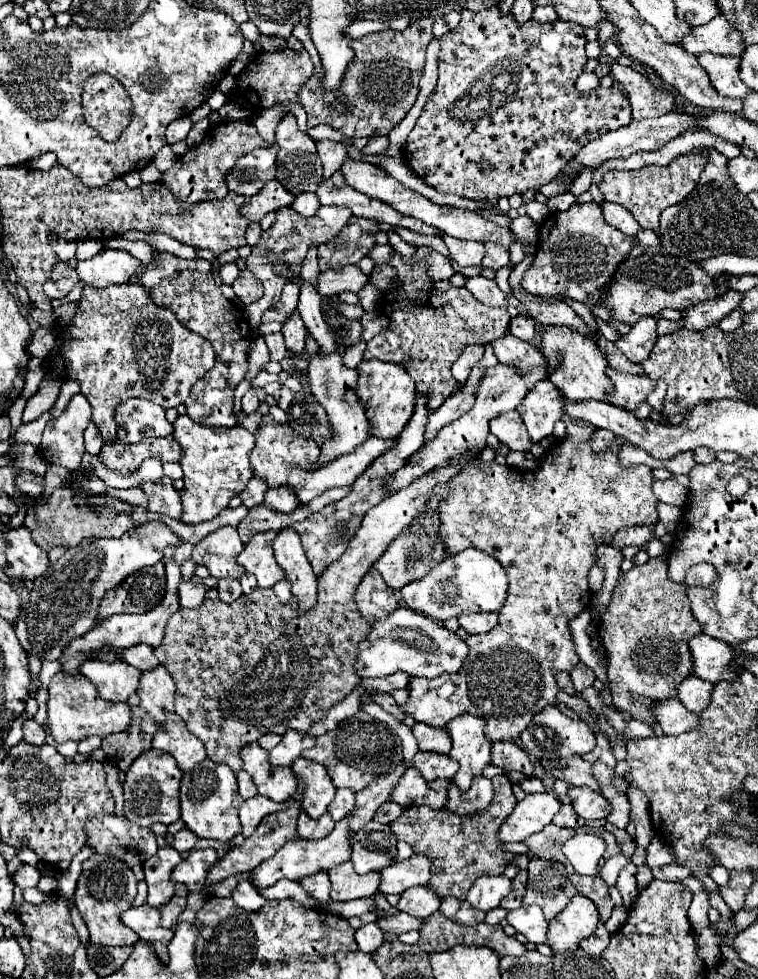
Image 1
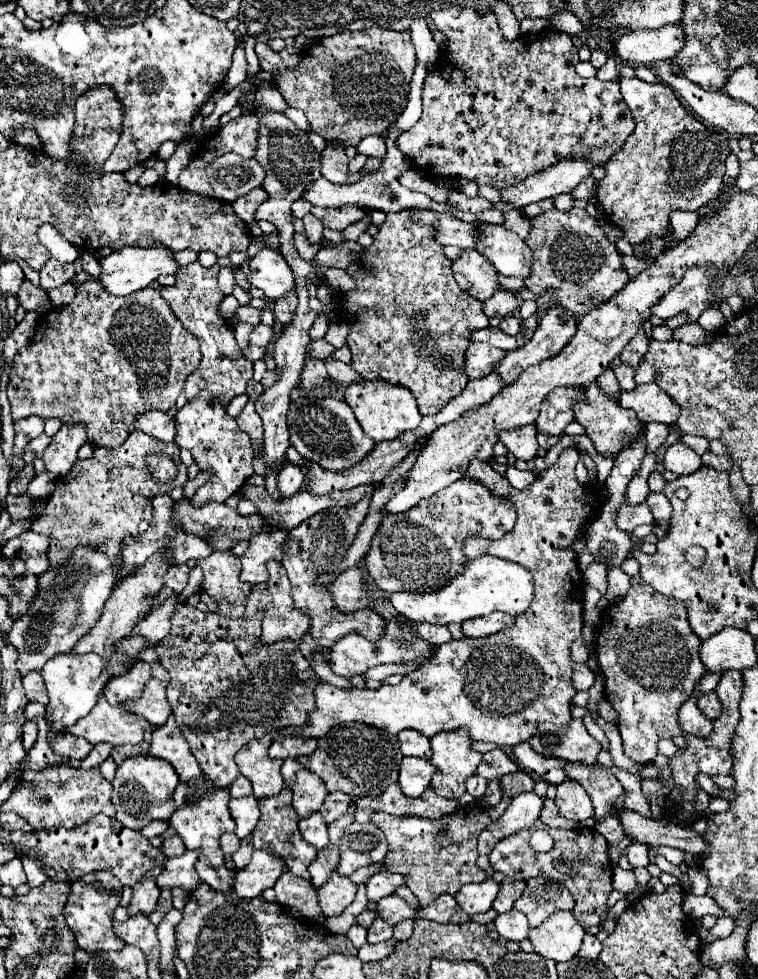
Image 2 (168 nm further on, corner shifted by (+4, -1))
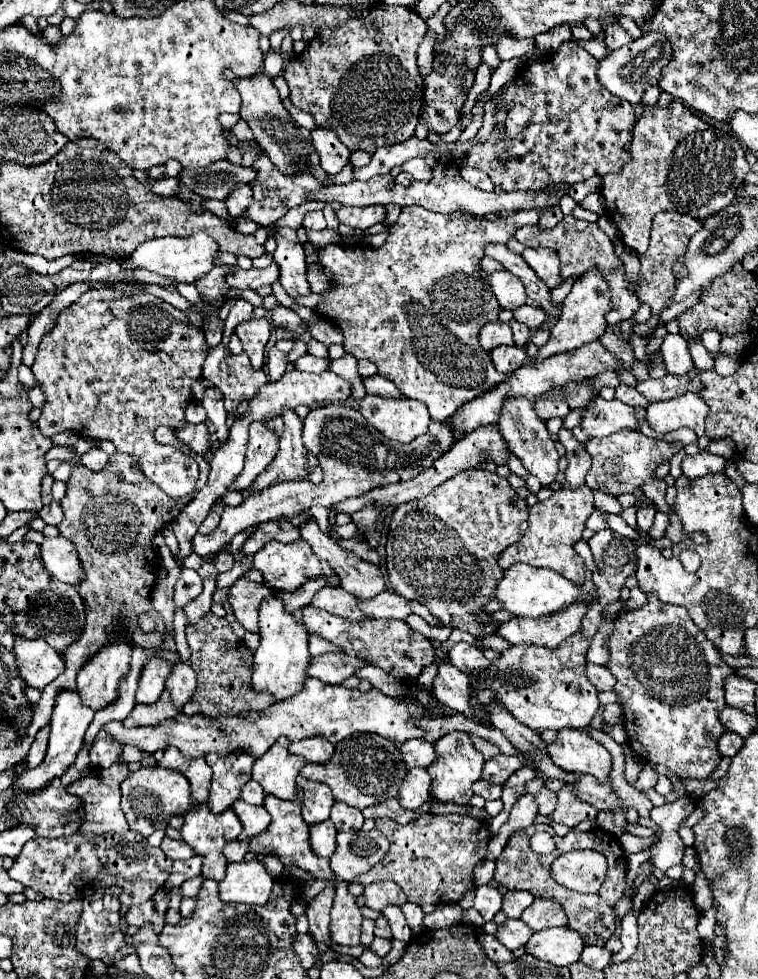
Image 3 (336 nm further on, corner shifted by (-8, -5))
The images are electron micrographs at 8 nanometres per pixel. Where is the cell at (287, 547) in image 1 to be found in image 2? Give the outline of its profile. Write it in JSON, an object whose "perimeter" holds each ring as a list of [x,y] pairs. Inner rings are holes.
{"perimeter":[[[268,562],[268,590],[272,604],[268,606],[262,622],[262,642],[276,642],[280,638],[300,640],[308,632],[308,614],[292,606],[292,584],[284,574],[282,562]]]}

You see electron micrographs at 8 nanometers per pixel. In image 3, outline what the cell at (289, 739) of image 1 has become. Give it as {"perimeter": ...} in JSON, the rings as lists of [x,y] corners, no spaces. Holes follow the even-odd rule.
{"perimeter":[[[306,738],[304,742],[296,742],[290,744],[292,754],[300,754],[304,756],[308,762],[316,762],[316,764],[326,764],[332,754],[334,754],[334,744],[328,742],[328,738]]]}

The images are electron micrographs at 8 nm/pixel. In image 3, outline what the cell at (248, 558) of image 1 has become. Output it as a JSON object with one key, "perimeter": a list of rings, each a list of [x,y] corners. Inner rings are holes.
{"perimeter":[[[302,538],[296,540],[296,542],[292,542],[292,544],[268,542],[262,550],[258,550],[252,556],[252,566],[264,574],[266,586],[276,588],[276,590],[284,590],[284,592],[294,592],[298,586],[302,586],[310,578],[326,578],[332,588],[340,586],[340,578],[334,572],[334,568],[326,560],[316,558],[316,554],[312,552],[312,548],[308,546],[308,542],[304,542]]]}

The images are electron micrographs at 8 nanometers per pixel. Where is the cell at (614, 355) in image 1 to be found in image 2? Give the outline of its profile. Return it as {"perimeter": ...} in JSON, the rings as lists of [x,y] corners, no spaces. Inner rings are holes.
{"perimeter":[[[618,364],[618,366],[616,366],[616,370],[614,370],[614,374],[616,374],[616,378],[618,378],[620,388],[624,388],[624,390],[632,390],[632,388],[636,386],[636,382],[634,382],[634,374],[636,374],[634,366]]]}

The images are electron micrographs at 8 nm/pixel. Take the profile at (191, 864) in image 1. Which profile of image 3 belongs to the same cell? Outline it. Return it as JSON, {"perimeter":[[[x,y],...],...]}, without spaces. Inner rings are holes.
{"perimeter":[[[196,854],[188,860],[176,860],[174,866],[172,866],[172,874],[170,878],[166,880],[164,888],[170,890],[174,886],[180,886],[182,882],[186,882],[188,878],[194,878],[194,876],[200,876],[200,868],[202,868],[202,858]]]}

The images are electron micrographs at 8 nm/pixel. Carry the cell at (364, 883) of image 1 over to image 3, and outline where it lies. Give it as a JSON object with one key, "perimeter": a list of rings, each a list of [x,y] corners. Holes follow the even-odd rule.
{"perimeter":[[[338,882],[334,906],[332,906],[332,922],[330,922],[332,942],[338,946],[358,946],[360,922],[362,922],[362,914],[358,910],[356,898],[348,892],[346,882]]]}

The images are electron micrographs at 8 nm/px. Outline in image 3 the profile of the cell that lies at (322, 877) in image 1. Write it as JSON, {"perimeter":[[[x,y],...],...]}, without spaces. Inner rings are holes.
{"perimeter":[[[300,792],[296,794],[294,800],[288,800],[288,802],[276,798],[276,796],[266,796],[264,806],[266,806],[266,810],[270,812],[272,822],[270,822],[270,826],[268,826],[262,834],[258,834],[256,838],[250,840],[252,852],[276,856],[282,864],[286,864],[286,866],[298,866],[298,868],[314,874],[314,878],[322,878],[322,880],[334,878],[334,874],[332,874],[332,870],[330,870],[330,866],[328,866],[328,860],[316,856],[316,854],[312,852],[312,848],[310,848],[310,840],[308,840],[308,830],[310,830],[310,826],[304,822],[304,818],[302,818],[302,814],[300,814],[300,808],[302,808]]]}

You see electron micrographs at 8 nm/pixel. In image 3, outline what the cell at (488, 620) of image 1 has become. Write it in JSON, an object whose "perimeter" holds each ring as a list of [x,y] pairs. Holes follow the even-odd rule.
{"perimeter":[[[572,604],[558,614],[544,618],[512,618],[500,624],[498,634],[512,644],[536,644],[544,648],[558,648],[562,640],[580,630],[588,606]]]}

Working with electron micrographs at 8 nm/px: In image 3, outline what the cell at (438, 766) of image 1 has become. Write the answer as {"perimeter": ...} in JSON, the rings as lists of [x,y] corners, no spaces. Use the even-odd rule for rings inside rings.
{"perimeter":[[[414,768],[406,774],[400,784],[398,798],[406,810],[418,810],[424,802],[430,800],[430,778],[424,768]]]}

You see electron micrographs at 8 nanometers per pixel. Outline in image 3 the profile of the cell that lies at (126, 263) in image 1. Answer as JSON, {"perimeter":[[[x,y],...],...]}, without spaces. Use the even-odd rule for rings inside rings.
{"perimeter":[[[200,232],[200,234],[192,234],[192,238],[174,238],[174,236],[166,236],[166,238],[156,238],[156,240],[148,240],[140,246],[140,250],[136,250],[130,260],[150,272],[168,276],[176,282],[196,282],[198,278],[202,278],[204,274],[208,274],[214,266],[214,258],[218,256],[218,246],[216,242]]]}

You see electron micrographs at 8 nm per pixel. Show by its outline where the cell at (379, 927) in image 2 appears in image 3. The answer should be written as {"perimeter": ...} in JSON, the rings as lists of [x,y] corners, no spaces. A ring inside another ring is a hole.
{"perimeter":[[[374,938],[374,942],[370,944],[370,950],[374,954],[378,954],[380,958],[384,958],[390,952],[390,948],[392,948],[392,942],[386,940],[386,938]]]}

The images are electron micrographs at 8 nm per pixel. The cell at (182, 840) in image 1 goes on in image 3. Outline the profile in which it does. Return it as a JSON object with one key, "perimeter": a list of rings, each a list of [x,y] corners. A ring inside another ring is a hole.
{"perimeter":[[[164,836],[162,844],[160,844],[160,850],[172,860],[186,860],[186,858],[194,856],[194,850],[184,840],[172,840],[168,836]]]}

